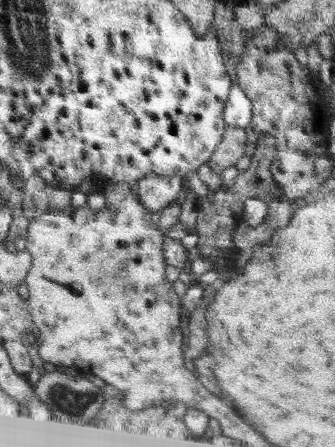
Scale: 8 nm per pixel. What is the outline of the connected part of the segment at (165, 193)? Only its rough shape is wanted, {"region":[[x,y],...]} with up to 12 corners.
{"region":[[145,175],[136,185],[140,203],[154,213],[183,188],[179,175]]}

